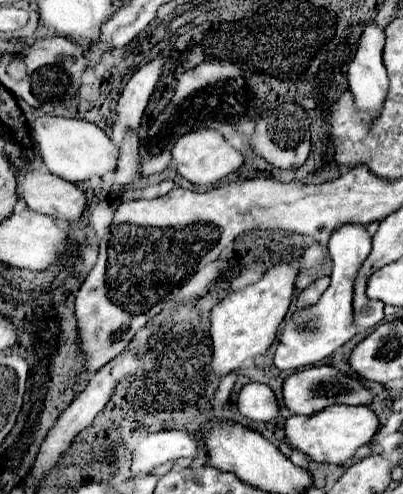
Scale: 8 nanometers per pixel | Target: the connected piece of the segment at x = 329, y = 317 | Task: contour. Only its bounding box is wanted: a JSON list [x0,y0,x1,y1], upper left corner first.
[274,221,378,370]

